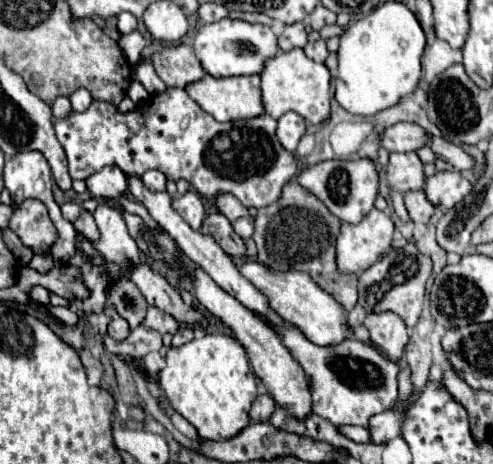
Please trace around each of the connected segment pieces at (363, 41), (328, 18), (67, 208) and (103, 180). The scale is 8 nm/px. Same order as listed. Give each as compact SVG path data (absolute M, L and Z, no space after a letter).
M384 2L372 14L364 16L342 34L338 48L338 76L336 76L336 100L342 108L352 114L374 116L380 110L386 110L406 94L410 94L420 80L420 56L424 52L424 32L416 16L402 2Z
M318 4L316 10L310 14L310 26L312 26L312 30L320 30L326 24L336 24L336 14L332 10L328 10L326 6Z
M64 202L64 204L60 204L60 208L62 208L62 216L70 222L76 222L76 218L80 216L80 210L82 210L80 204L76 204L76 202Z
M106 166L100 172L92 174L88 180L88 190L94 198L106 198L106 200L116 200L120 198L128 184L126 184L126 176L120 168L116 166Z

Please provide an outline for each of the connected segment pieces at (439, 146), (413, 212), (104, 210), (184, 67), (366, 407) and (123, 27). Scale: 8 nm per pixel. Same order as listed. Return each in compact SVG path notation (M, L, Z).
M432 136L430 148L436 152L436 156L440 160L450 162L456 170L462 170L464 172L464 170L472 170L474 168L474 158L472 156L468 156L460 146L454 146L454 144L446 142L440 136Z
M414 190L414 192L406 192L404 194L404 202L408 208L408 214L414 222L428 222L432 212L434 212L434 204L428 202L426 194L422 190Z
M98 204L98 208L94 210L94 220L100 230L100 240L96 242L96 248L102 252L106 260L116 262L126 274L130 274L126 262L138 264L140 250L134 238L128 234L120 210L108 204Z
M178 44L156 52L152 56L152 64L168 88L186 88L206 76L200 60L188 44Z
M296 326L274 328L312 384L312 412L324 416L334 426L368 426L368 418L392 408L398 398L398 366L382 358L374 348L348 338L338 346L316 346Z
M130 12L120 14L118 16L118 32L124 36L124 34L130 34L132 30L136 30L136 18Z

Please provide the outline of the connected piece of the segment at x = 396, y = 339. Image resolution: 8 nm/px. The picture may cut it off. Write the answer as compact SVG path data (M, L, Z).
M392 312L368 314L364 326L368 328L372 342L382 348L390 360L398 360L402 356L402 350L408 344L408 332L400 316Z

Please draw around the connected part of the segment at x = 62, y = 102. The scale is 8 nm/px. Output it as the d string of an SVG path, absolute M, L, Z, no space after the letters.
M64 96L56 98L56 102L52 104L52 114L54 114L54 118L56 118L56 120L60 120L60 118L68 118L68 114L70 114L70 112L72 112L70 100L68 100L68 98L64 98Z

